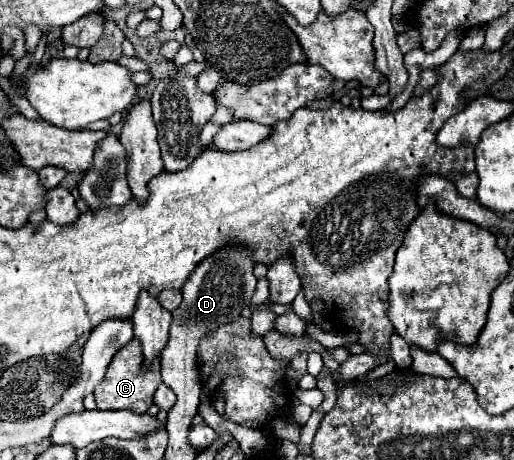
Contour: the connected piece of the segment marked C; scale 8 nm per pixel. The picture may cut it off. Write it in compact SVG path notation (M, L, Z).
M132 339L128 345L124 345L124 349L120 349L120 353L116 353L112 363L108 365L104 381L94 389L96 409L102 409L102 411L128 409L134 413L146 413L150 409L150 405L154 403L152 401L154 391L162 383L162 377L160 377L158 361L156 361L156 369L148 369L148 373L140 373L142 359L144 359L144 355L140 353L140 341L136 341L136 339Z

